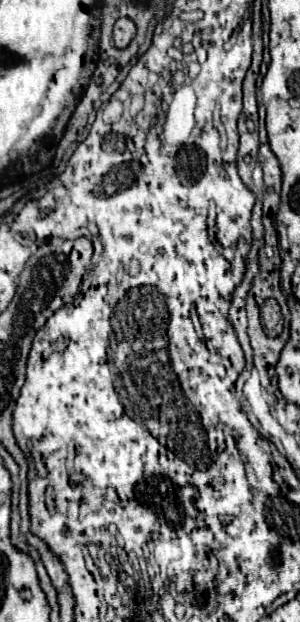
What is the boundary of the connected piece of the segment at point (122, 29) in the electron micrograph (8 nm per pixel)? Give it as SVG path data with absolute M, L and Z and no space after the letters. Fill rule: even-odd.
M128 17L116 21L116 25L114 25L114 43L116 43L118 49L126 49L128 43L134 39L134 35L136 35L134 21L130 21Z

